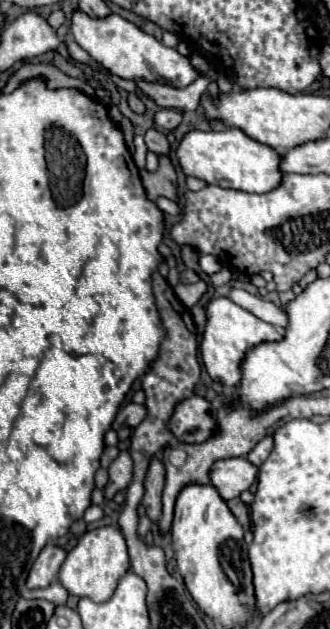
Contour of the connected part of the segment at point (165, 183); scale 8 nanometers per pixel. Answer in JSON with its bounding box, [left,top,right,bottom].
[141,155,177,201]

